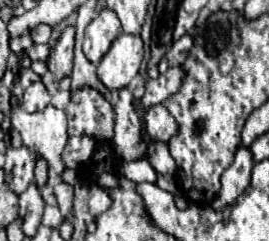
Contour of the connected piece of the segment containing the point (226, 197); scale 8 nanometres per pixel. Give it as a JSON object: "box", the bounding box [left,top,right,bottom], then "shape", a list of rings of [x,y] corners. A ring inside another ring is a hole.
{"box":[211,146,253,210],"shape":[[[241,146],[235,154],[233,164],[221,174],[221,188],[217,198],[211,203],[212,208],[221,210],[229,204],[233,204],[239,194],[249,186],[251,182],[251,170],[253,170],[253,156],[247,146]]]}

